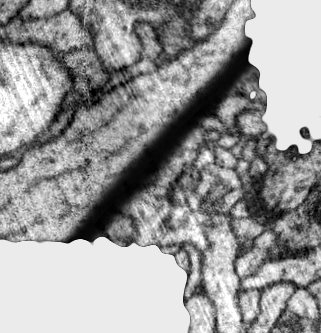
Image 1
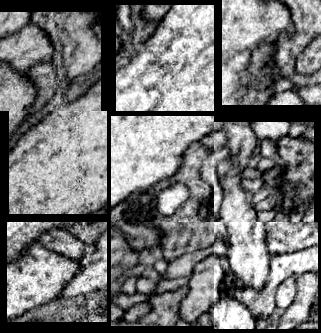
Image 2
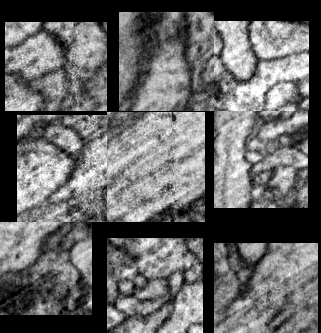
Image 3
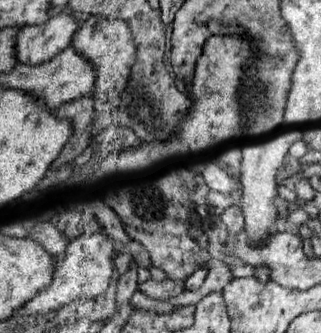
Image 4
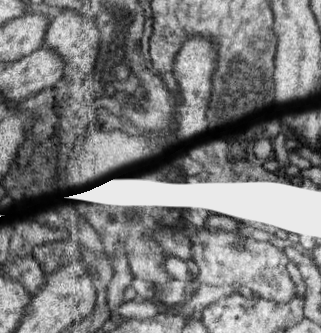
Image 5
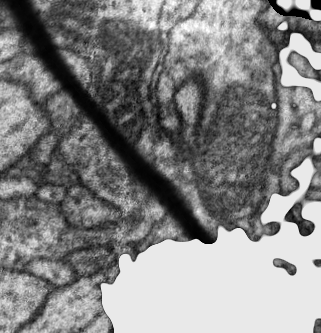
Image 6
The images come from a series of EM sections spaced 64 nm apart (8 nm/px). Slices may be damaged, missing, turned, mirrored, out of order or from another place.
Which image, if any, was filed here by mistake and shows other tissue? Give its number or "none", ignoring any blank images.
none

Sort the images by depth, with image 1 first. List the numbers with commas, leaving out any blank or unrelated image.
1, 2, 3, 4, 5, 6

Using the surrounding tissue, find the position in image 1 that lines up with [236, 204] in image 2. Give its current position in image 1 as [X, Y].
[214, 192]

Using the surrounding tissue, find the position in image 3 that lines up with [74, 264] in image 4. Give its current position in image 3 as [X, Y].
[84, 161]

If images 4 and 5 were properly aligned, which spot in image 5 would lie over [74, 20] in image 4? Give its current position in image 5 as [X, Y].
[54, 9]

